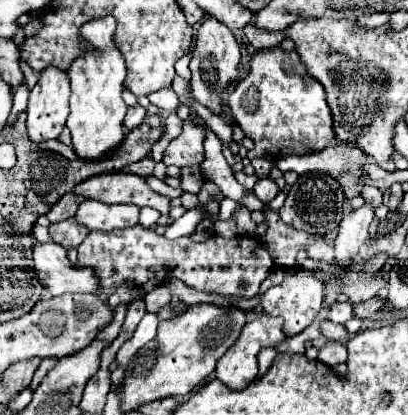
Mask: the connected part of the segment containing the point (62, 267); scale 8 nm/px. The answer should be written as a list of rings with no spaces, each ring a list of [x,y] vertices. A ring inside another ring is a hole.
[[[35,243],[31,247],[35,261],[35,275],[47,295],[63,293],[91,293],[97,289],[97,277],[93,269],[83,265],[71,265],[67,253],[57,243]]]

